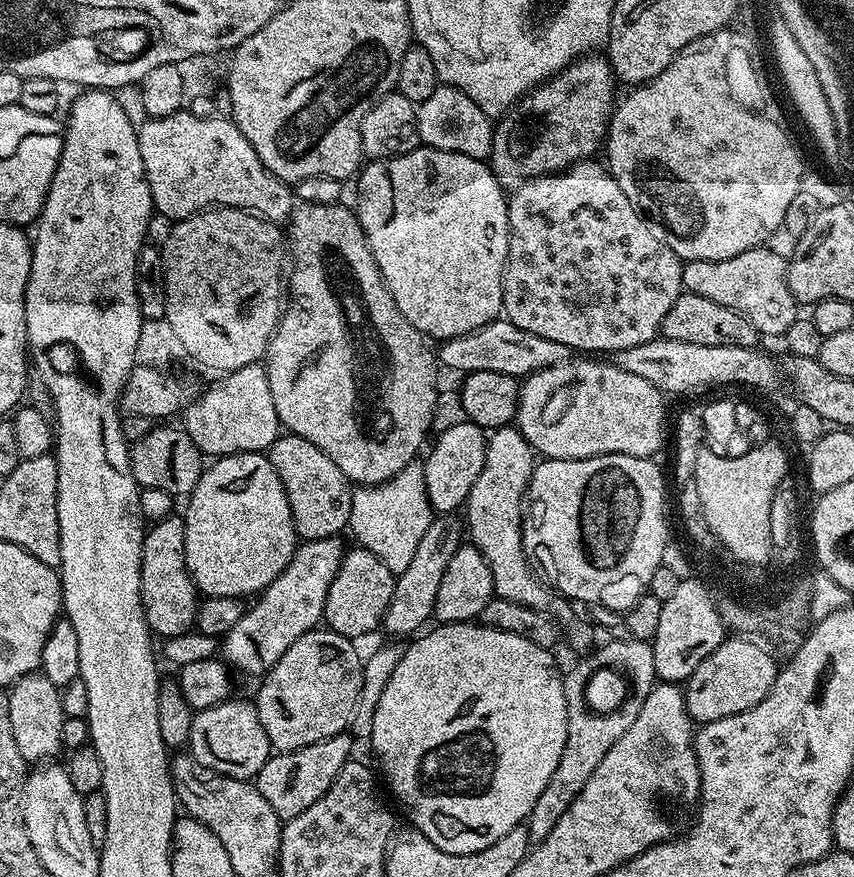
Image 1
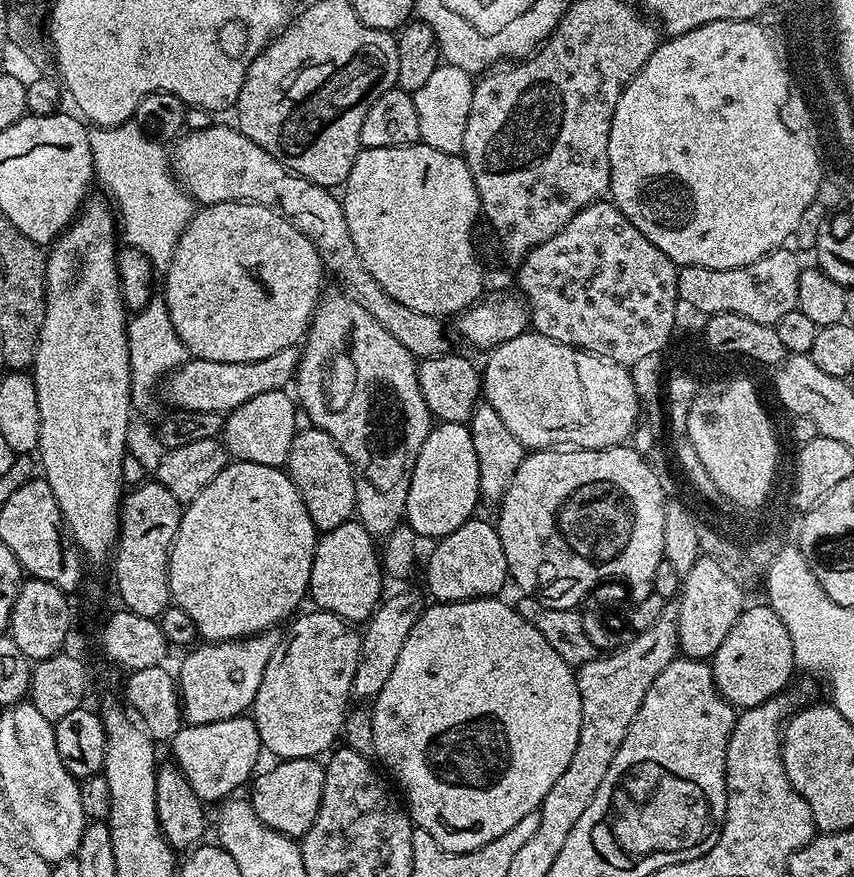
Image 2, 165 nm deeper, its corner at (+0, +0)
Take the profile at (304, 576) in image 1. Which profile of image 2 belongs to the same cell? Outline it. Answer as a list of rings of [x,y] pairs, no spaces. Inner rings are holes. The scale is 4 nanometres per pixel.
[[[269,630],[243,640],[217,640],[193,647],[178,671],[183,719],[190,724],[205,724],[245,715],[258,694],[258,686],[262,686],[262,674],[266,674],[266,662],[274,654],[277,639],[277,633]]]

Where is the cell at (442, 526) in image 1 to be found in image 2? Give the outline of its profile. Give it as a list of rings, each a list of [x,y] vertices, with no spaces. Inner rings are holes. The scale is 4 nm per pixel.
[[[400,592],[383,601],[367,621],[365,632],[360,636],[360,653],[358,666],[354,670],[352,696],[355,699],[375,701],[376,695],[386,686],[390,674],[394,670],[394,662],[398,662],[398,653],[402,651],[402,642],[406,642],[406,634],[414,630],[414,622],[418,622],[422,611],[420,596],[416,592]]]

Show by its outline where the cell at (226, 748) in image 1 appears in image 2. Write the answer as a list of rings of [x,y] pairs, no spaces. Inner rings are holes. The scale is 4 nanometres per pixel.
[[[248,714],[226,718],[222,722],[185,723],[171,740],[170,748],[171,759],[186,776],[186,782],[194,786],[194,794],[205,802],[220,802],[239,793],[236,791],[253,779],[257,771],[256,759],[262,756],[260,735]]]

